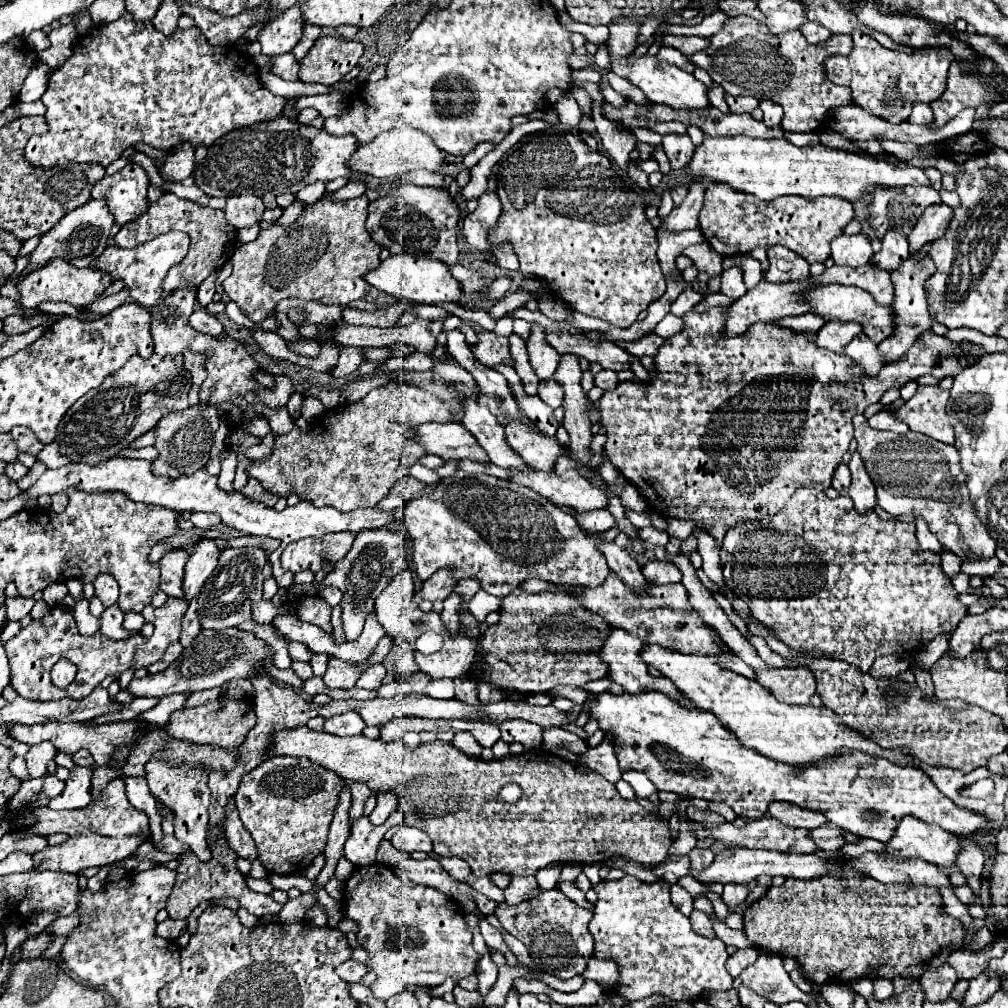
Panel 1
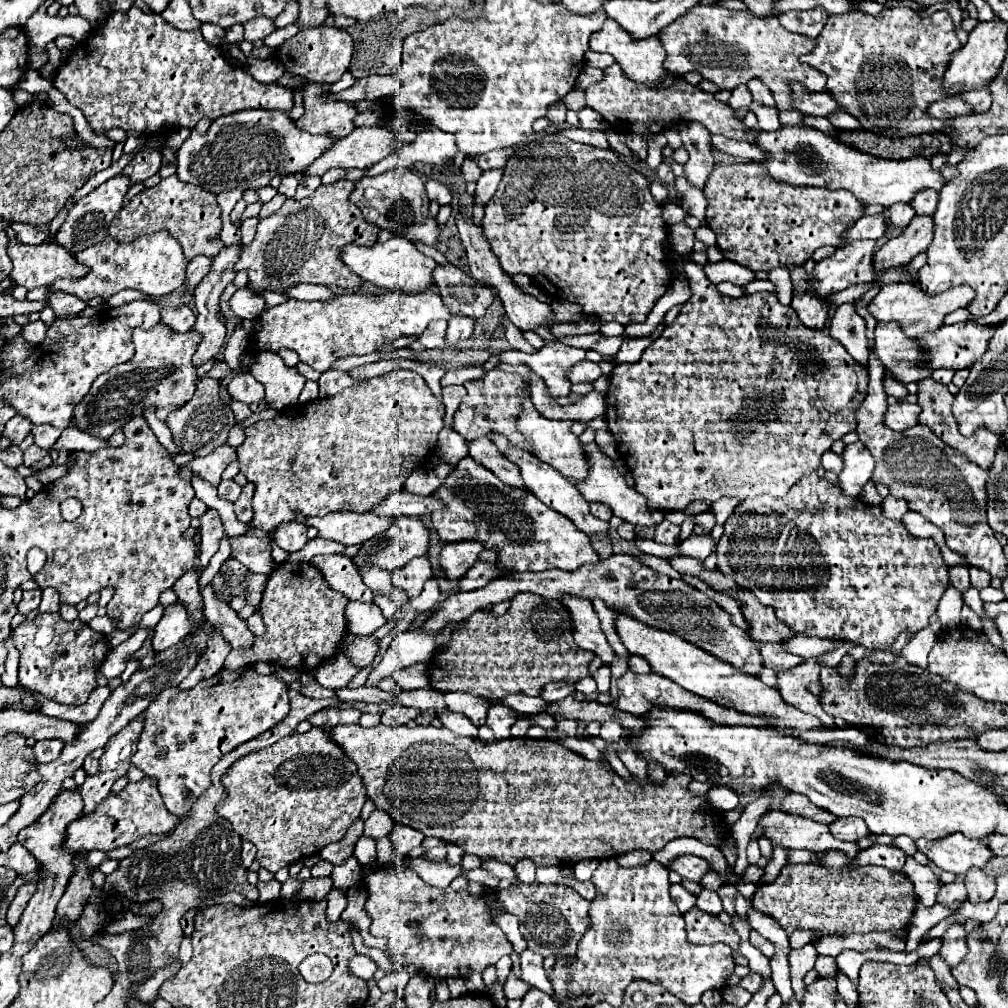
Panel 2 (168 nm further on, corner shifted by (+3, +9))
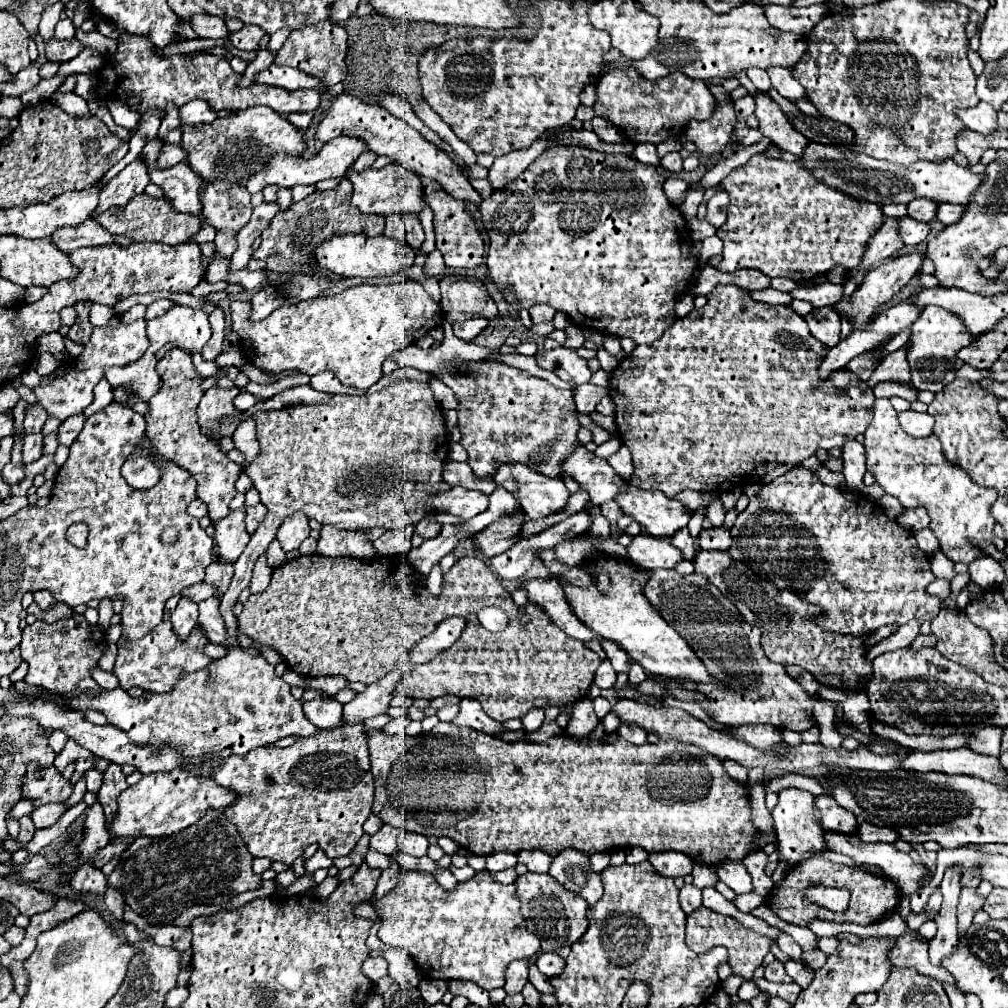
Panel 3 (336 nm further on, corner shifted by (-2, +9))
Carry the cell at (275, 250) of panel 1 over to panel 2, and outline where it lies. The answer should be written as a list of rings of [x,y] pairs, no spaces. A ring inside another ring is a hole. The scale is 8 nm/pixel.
[[[340,179],[340,181],[336,181],[336,183],[330,183],[330,185],[320,185],[310,197],[306,197],[306,199],[302,199],[302,201],[294,201],[294,199],[286,199],[286,203],[274,213],[274,215],[270,215],[268,219],[260,219],[260,223],[258,223],[258,231],[256,231],[256,237],[254,237],[254,241],[250,243],[250,245],[242,245],[242,249],[240,249],[240,257],[238,257],[238,261],[236,261],[236,265],[234,265],[234,271],[246,271],[248,273],[248,289],[254,293],[254,295],[264,295],[264,291],[288,291],[290,287],[294,287],[294,285],[298,285],[298,283],[322,283],[322,285],[336,285],[336,287],[342,287],[342,289],[360,289],[362,287],[362,279],[358,277],[358,275],[354,275],[344,263],[342,263],[342,249],[348,245],[348,243],[356,243],[356,245],[362,245],[362,247],[372,247],[374,243],[376,243],[376,239],[378,239],[378,233],[380,233],[380,229],[376,227],[376,225],[370,225],[364,217],[362,217],[362,211],[354,205],[354,203],[350,203],[350,193],[352,193],[352,189],[354,189],[354,181],[346,181],[346,179]]]

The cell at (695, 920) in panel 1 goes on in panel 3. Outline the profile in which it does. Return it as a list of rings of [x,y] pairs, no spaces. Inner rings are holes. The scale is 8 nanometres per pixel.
[[[699,907],[695,909],[691,915],[687,915],[687,945],[691,947],[693,953],[701,955],[701,953],[707,953],[711,951],[713,947],[727,947],[729,951],[729,965],[733,969],[735,975],[741,975],[745,981],[753,979],[753,971],[757,967],[761,967],[763,963],[763,957],[769,953],[771,949],[771,943],[773,939],[771,937],[765,937],[765,935],[759,935],[751,929],[745,929],[737,919],[733,917],[727,917],[727,915],[719,915],[707,907]]]

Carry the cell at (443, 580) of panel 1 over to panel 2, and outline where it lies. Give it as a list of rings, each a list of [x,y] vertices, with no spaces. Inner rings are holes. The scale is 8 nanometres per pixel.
[[[476,541],[444,545],[440,551],[440,573],[444,573],[448,581],[458,581],[466,575],[468,567],[472,567],[478,561],[480,551],[482,547]]]

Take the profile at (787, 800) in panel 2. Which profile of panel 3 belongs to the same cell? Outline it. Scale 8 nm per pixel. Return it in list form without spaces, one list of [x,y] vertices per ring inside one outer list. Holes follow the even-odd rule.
[[[821,795],[815,799],[821,815],[823,815],[823,827],[827,831],[833,831],[833,833],[845,833],[845,835],[855,835],[857,829],[859,829],[859,819],[843,809],[833,797],[829,795]]]

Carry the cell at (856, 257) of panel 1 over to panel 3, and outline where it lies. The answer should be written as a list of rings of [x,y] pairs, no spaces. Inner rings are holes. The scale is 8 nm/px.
[[[901,217],[899,223],[901,223],[901,237],[905,239],[907,245],[923,243],[931,231],[929,223],[921,223],[921,221],[915,221],[911,217]]]

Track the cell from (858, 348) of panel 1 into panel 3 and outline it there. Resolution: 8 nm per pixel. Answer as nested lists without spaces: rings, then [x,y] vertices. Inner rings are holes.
[[[935,305],[925,307],[921,319],[917,319],[917,323],[913,323],[911,329],[913,333],[909,337],[907,349],[907,361],[911,365],[911,383],[919,391],[929,389],[933,393],[939,393],[945,387],[945,383],[955,379],[955,371],[963,367],[963,363],[959,363],[957,359],[957,353],[963,347],[971,345],[975,335],[963,325],[963,319],[959,315]]]

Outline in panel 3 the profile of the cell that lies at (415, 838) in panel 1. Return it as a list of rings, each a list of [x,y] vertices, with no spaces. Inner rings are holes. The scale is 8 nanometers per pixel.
[[[403,831],[401,843],[399,843],[399,849],[397,849],[397,851],[409,853],[409,855],[413,855],[413,857],[425,857],[425,855],[427,855],[427,847],[429,847],[427,837],[423,837],[423,835],[419,835],[419,833]]]

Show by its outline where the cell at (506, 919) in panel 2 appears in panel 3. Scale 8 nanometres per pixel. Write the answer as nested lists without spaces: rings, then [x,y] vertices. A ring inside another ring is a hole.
[[[531,965],[531,969],[529,969],[529,983],[531,983],[539,993],[555,993],[555,989],[553,989],[551,983],[549,983],[549,977],[547,977],[547,975],[541,975],[535,965]]]

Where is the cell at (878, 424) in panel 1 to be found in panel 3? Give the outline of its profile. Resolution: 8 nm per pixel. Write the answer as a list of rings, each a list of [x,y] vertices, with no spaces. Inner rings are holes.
[[[903,411],[903,413],[899,413],[899,423],[913,437],[929,437],[929,435],[933,435],[935,419],[929,413]]]

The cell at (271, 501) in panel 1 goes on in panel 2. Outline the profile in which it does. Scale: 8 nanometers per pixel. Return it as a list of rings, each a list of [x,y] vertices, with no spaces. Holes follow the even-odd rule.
[[[246,483],[246,485],[242,487],[240,497],[234,501],[234,511],[236,511],[236,517],[238,517],[242,523],[250,523],[250,521],[254,519],[252,495],[254,495],[254,483]]]

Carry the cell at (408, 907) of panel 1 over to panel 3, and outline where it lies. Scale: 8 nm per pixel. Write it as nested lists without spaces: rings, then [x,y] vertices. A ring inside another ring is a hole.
[[[405,871],[399,885],[387,897],[383,897],[377,907],[377,913],[383,917],[377,935],[381,941],[387,941],[387,945],[409,953],[417,965],[423,967],[423,971],[439,971],[439,979],[471,981],[481,989],[491,991],[505,985],[505,969],[511,961],[529,957],[541,947],[539,937],[527,931],[515,889],[515,885],[497,883],[489,871],[475,873],[469,881],[457,883],[457,887],[451,891],[439,887],[431,873]]]

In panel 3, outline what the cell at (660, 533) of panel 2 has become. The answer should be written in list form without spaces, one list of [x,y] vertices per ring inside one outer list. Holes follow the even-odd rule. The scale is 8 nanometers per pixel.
[[[689,529],[685,531],[677,531],[677,535],[673,535],[671,543],[683,553],[683,559],[695,559],[695,553],[697,553],[697,545],[693,543],[691,535],[689,535]]]

